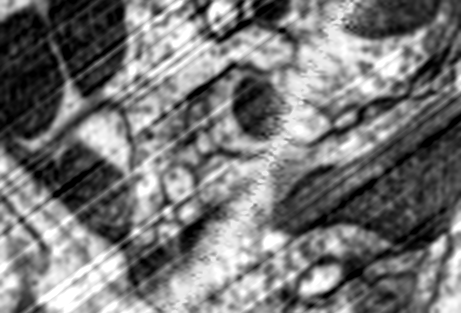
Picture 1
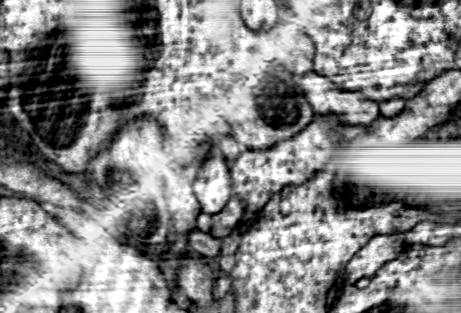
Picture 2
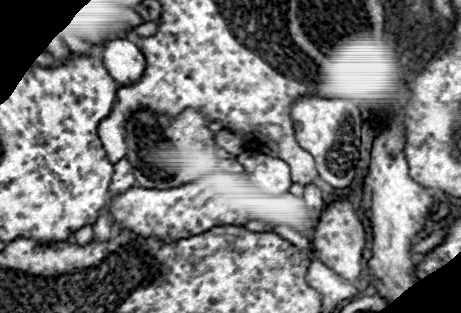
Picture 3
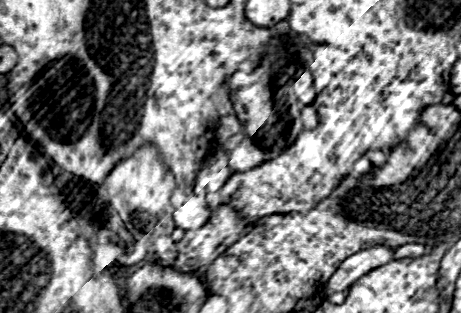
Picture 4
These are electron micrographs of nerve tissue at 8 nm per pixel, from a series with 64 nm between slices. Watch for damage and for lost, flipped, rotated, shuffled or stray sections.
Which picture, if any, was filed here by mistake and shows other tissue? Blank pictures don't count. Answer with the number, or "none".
none

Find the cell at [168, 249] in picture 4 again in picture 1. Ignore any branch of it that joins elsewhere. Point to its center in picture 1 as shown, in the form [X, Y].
[169, 235]

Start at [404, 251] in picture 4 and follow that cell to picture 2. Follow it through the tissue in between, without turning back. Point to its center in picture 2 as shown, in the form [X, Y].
[436, 235]

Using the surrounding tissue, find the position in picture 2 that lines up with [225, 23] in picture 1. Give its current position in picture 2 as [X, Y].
[262, 22]

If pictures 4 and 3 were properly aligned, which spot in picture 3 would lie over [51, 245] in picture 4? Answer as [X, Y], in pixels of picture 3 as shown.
[435, 129]

